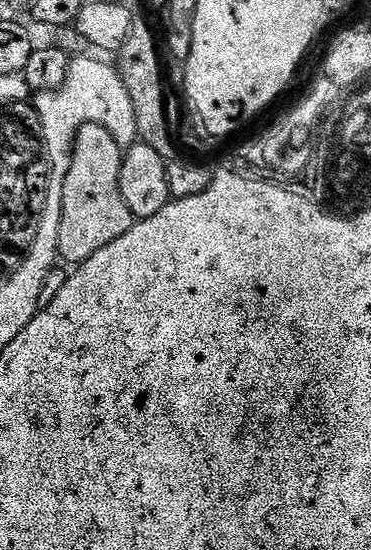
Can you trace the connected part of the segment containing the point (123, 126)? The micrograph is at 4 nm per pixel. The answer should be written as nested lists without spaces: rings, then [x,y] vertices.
[[[90,54],[72,56],[62,86],[36,92],[32,98],[31,105],[39,117],[40,136],[50,155],[64,158],[79,128],[86,123],[108,129],[119,148],[125,151],[138,140],[133,103],[116,66],[94,57]]]

